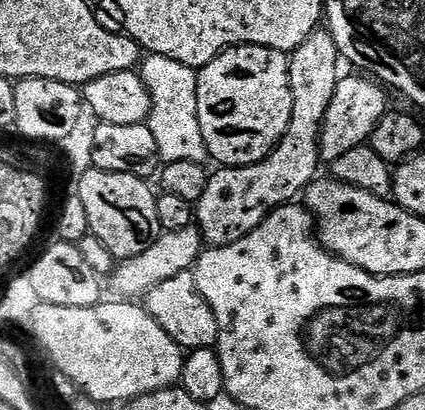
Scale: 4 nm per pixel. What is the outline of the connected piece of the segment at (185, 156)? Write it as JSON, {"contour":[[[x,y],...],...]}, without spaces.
{"contour":[[[147,54],[141,62],[141,77],[149,99],[145,124],[153,132],[160,159],[164,163],[177,160],[206,163],[209,155],[201,136],[201,124],[197,120],[198,73],[185,64],[177,64],[177,60]]]}

